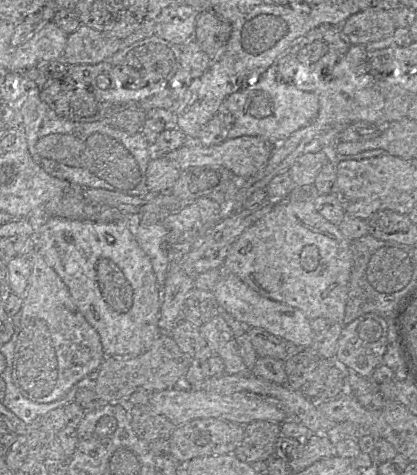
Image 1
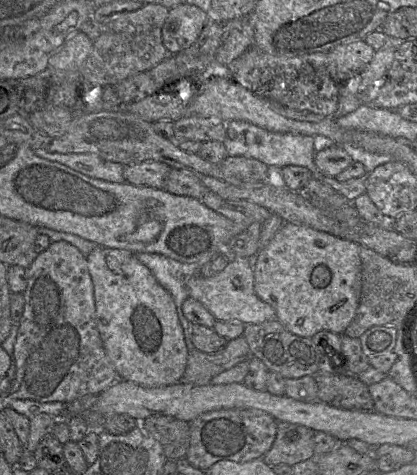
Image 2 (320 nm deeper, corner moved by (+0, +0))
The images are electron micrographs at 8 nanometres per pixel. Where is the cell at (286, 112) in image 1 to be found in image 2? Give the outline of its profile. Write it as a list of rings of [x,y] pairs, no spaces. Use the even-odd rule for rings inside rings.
[[[231,120],[226,122],[227,129],[233,130],[235,139],[229,139],[226,132],[224,141],[229,157],[246,157],[259,160],[274,171],[280,171],[286,166],[301,166],[309,169],[316,179],[320,178],[320,171],[315,164],[315,137],[295,133],[271,132],[252,123]]]

